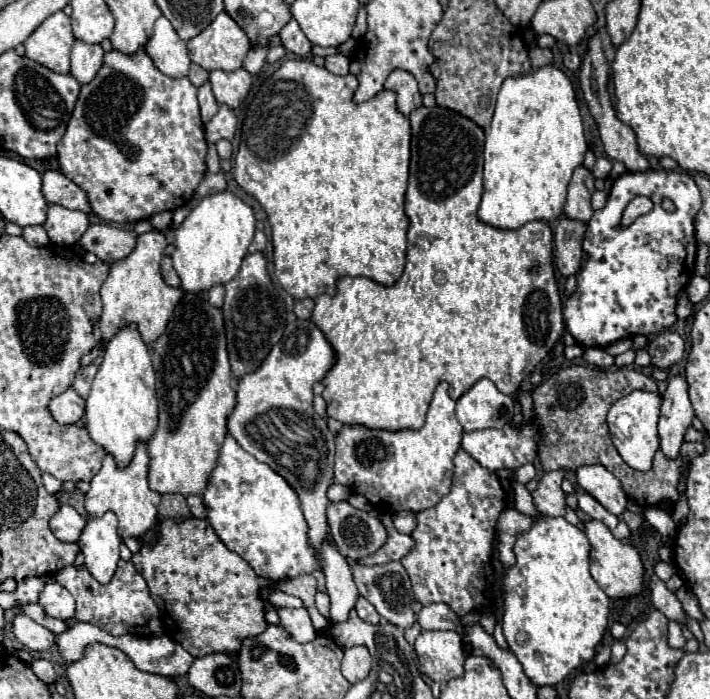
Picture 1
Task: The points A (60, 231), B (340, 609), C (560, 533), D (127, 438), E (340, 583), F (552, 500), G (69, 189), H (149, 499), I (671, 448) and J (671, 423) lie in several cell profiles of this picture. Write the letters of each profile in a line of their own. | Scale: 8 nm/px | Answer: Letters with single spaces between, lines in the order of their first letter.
A
B E
C
D
F
G
H
I J

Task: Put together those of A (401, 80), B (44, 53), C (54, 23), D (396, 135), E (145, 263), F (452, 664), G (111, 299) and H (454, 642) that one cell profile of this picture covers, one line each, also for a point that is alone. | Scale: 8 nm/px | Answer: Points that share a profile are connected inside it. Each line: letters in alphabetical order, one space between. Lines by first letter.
A
B C
D
E G
F H

